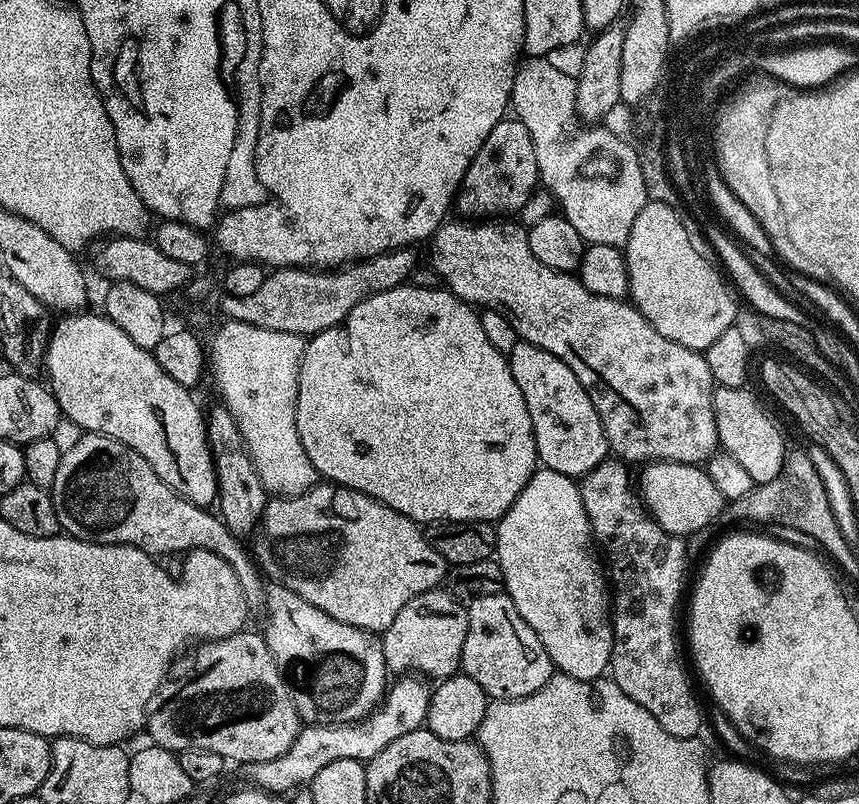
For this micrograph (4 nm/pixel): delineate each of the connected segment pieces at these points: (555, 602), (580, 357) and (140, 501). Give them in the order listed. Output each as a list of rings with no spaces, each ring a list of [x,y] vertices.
[[[537,467],[495,530],[494,556],[502,566],[504,592],[546,646],[553,669],[579,680],[601,679],[612,662],[610,580],[594,547],[579,483],[558,470]]]
[[[445,222],[431,236],[432,261],[430,261],[430,267],[432,271],[440,276],[443,287],[453,292],[458,299],[465,300],[467,304],[479,306],[481,309],[493,308],[495,312],[501,312],[506,318],[506,322],[510,322],[510,326],[514,326],[519,339],[530,342],[542,350],[550,350],[550,354],[562,358],[562,362],[566,362],[566,366],[570,366],[570,370],[574,370],[578,382],[582,382],[586,394],[590,394],[590,402],[594,402],[594,410],[598,410],[598,418],[602,418],[602,426],[608,439],[609,449],[619,459],[625,462],[633,462],[632,460],[640,460],[639,462],[669,460],[679,464],[695,464],[697,466],[707,462],[713,452],[717,451],[720,439],[714,422],[714,406],[712,405],[714,381],[710,374],[710,366],[706,366],[706,358],[703,352],[695,352],[686,346],[678,346],[678,342],[670,342],[670,338],[662,338],[662,334],[658,334],[658,330],[654,330],[654,326],[650,326],[650,322],[636,309],[635,304],[627,299],[615,300],[614,298],[602,298],[602,294],[590,294],[590,290],[586,290],[586,286],[582,286],[582,282],[575,275],[559,272],[542,262],[538,262],[538,258],[534,258],[534,254],[528,245],[528,229],[523,224],[519,222],[513,222],[513,224],[504,224],[508,222],[460,223],[462,224]]]
[[[84,434],[81,437],[77,444],[64,448],[64,457],[62,462],[58,462],[58,474],[50,489],[54,510],[58,510],[58,522],[67,535],[95,544],[129,544],[156,558],[187,554],[196,549],[209,551],[225,560],[230,570],[234,570],[234,578],[238,578],[238,586],[242,586],[249,613],[256,614],[263,609],[266,584],[253,555],[240,545],[243,544],[241,537],[233,534],[215,511],[179,496],[166,482],[162,482],[162,478],[158,478],[158,474],[154,474],[150,462],[146,462],[142,454],[130,450],[130,446],[109,436]]]

